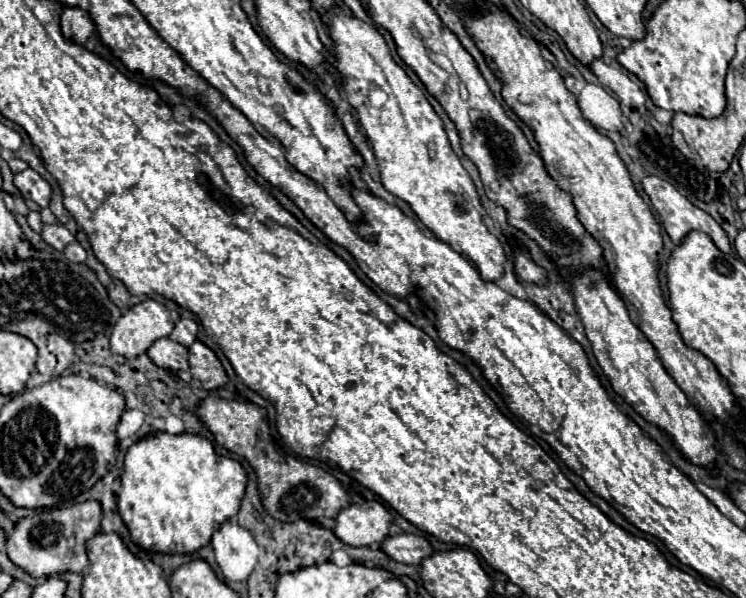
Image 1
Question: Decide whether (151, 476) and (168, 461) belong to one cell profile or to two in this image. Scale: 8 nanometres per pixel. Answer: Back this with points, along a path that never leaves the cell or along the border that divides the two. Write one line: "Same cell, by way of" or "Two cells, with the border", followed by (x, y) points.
Same cell, by way of (160, 469)

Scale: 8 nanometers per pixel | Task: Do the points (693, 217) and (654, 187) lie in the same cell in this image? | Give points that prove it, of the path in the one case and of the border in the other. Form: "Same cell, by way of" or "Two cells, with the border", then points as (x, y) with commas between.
Same cell, by way of (673, 206)

